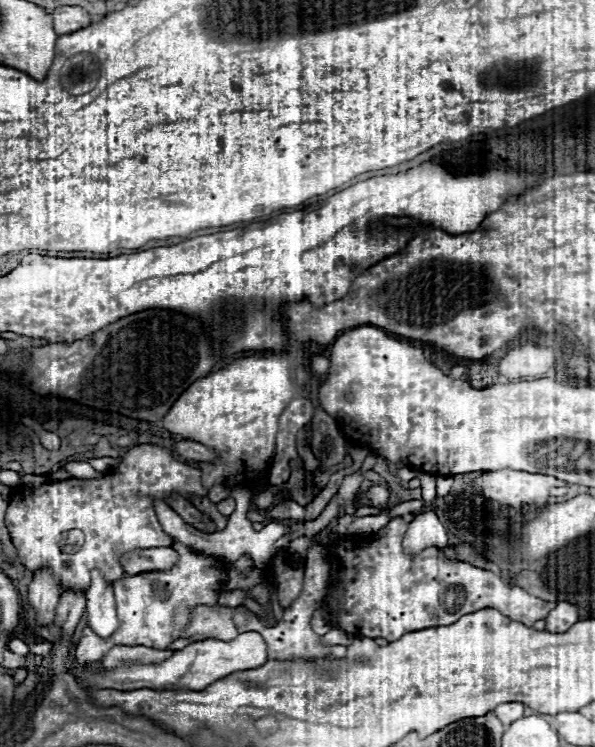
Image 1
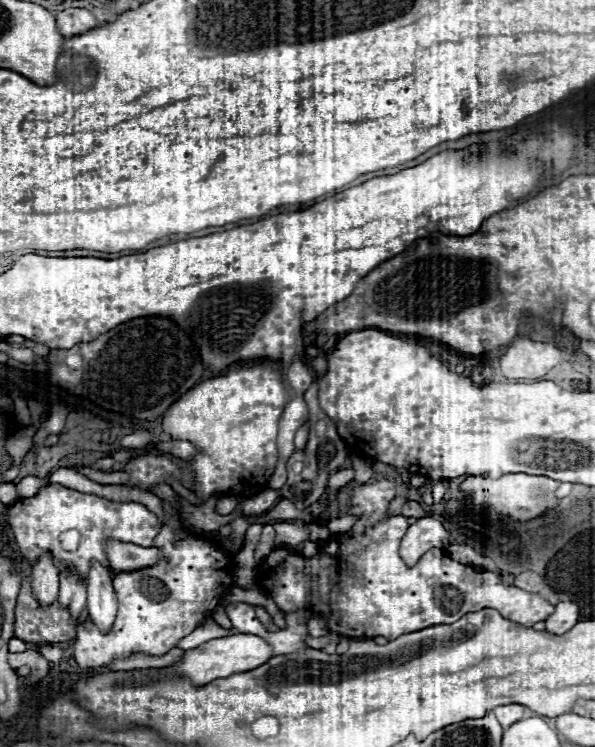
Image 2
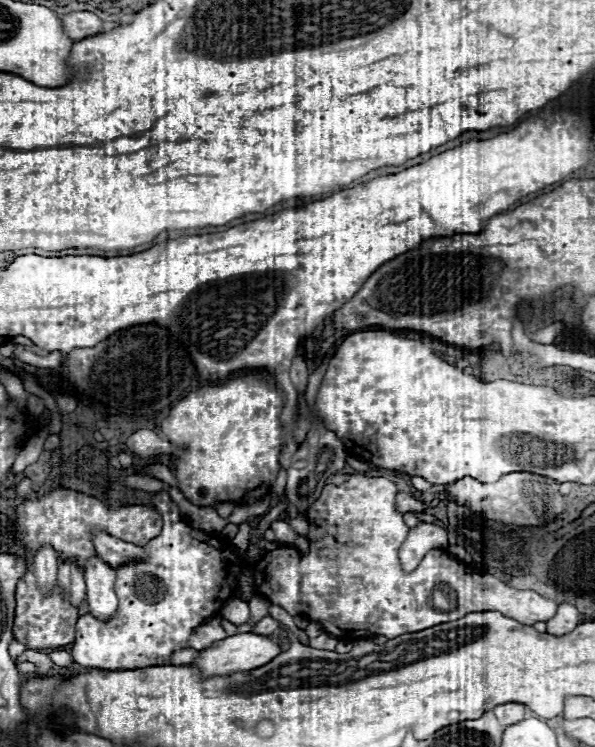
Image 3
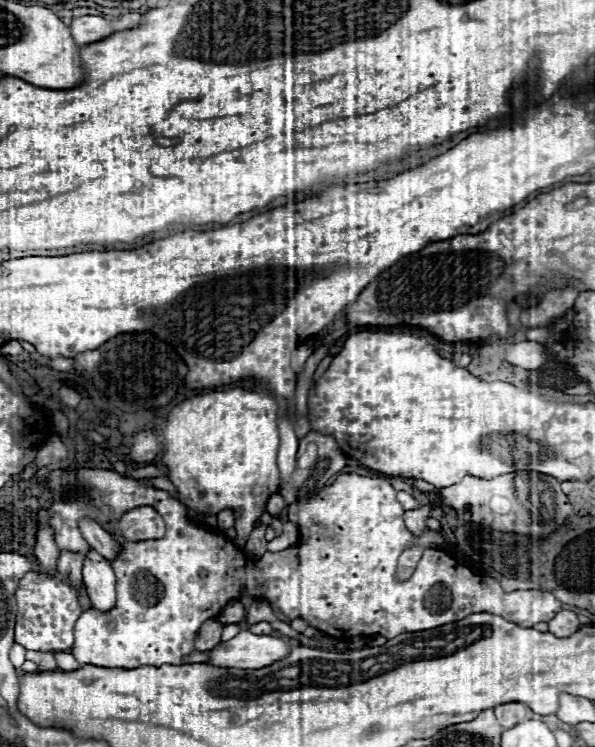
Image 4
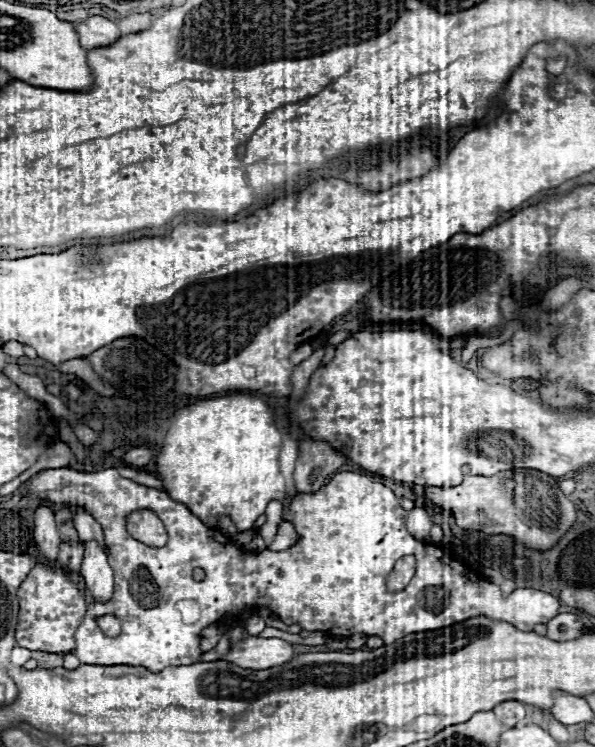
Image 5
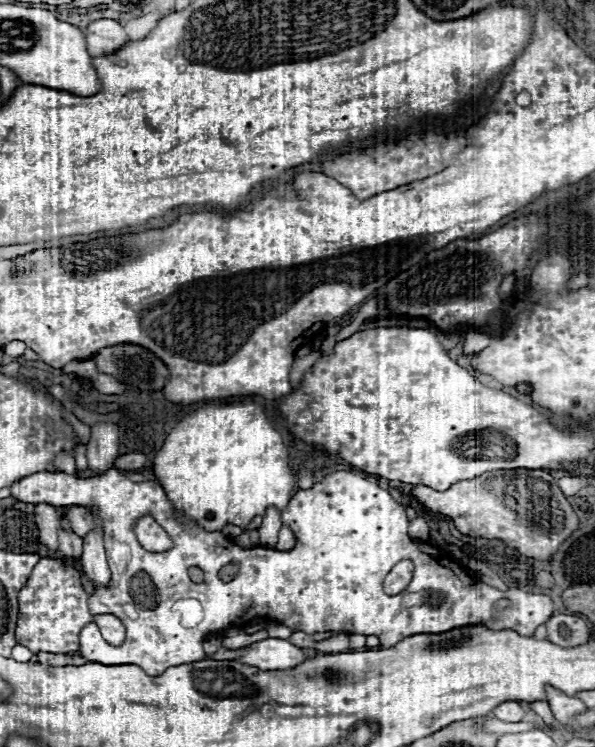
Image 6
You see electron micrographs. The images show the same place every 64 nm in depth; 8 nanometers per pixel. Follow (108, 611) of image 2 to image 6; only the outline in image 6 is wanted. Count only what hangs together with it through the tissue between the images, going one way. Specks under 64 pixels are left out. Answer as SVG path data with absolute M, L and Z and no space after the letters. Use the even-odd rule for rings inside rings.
M86 508L96 522L96 528L84 536L84 552L82 552L82 572L94 582L94 586L108 586L110 582L110 568L104 556L104 532L102 520L94 508Z

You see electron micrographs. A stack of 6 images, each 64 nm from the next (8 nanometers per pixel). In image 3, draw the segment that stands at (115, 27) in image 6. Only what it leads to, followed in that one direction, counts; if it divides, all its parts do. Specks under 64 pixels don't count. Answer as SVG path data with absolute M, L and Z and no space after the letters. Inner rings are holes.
M72 12L62 16L62 26L66 30L66 34L78 42L82 38L88 38L90 34L102 34L104 30L104 22L92 14L92 12Z

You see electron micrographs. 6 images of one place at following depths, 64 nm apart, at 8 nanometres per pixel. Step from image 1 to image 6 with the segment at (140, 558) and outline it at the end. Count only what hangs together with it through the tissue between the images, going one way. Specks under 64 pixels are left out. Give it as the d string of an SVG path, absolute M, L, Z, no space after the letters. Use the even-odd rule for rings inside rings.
M68 506L66 518L78 536L86 536L94 528L94 520L84 506Z

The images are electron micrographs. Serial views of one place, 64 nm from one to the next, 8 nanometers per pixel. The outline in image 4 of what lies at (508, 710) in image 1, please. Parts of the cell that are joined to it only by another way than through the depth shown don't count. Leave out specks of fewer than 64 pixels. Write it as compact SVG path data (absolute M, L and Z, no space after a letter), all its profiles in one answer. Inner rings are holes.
M508 702L508 704L500 704L494 708L494 714L496 718L500 720L500 724L504 728L510 728L510 726L516 726L518 722L524 720L526 716L526 706L520 704L520 702Z

